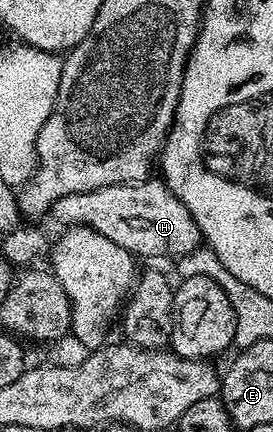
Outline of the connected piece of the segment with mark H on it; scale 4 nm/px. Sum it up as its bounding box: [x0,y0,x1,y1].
[52,180,204,260]

